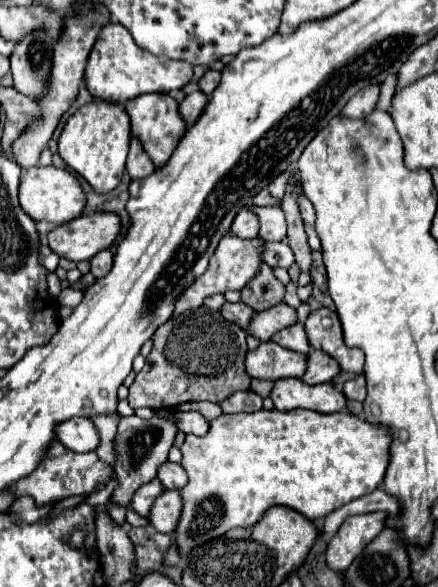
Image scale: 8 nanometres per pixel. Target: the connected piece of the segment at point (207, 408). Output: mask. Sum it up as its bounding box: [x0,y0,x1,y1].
[176,401,222,421]

